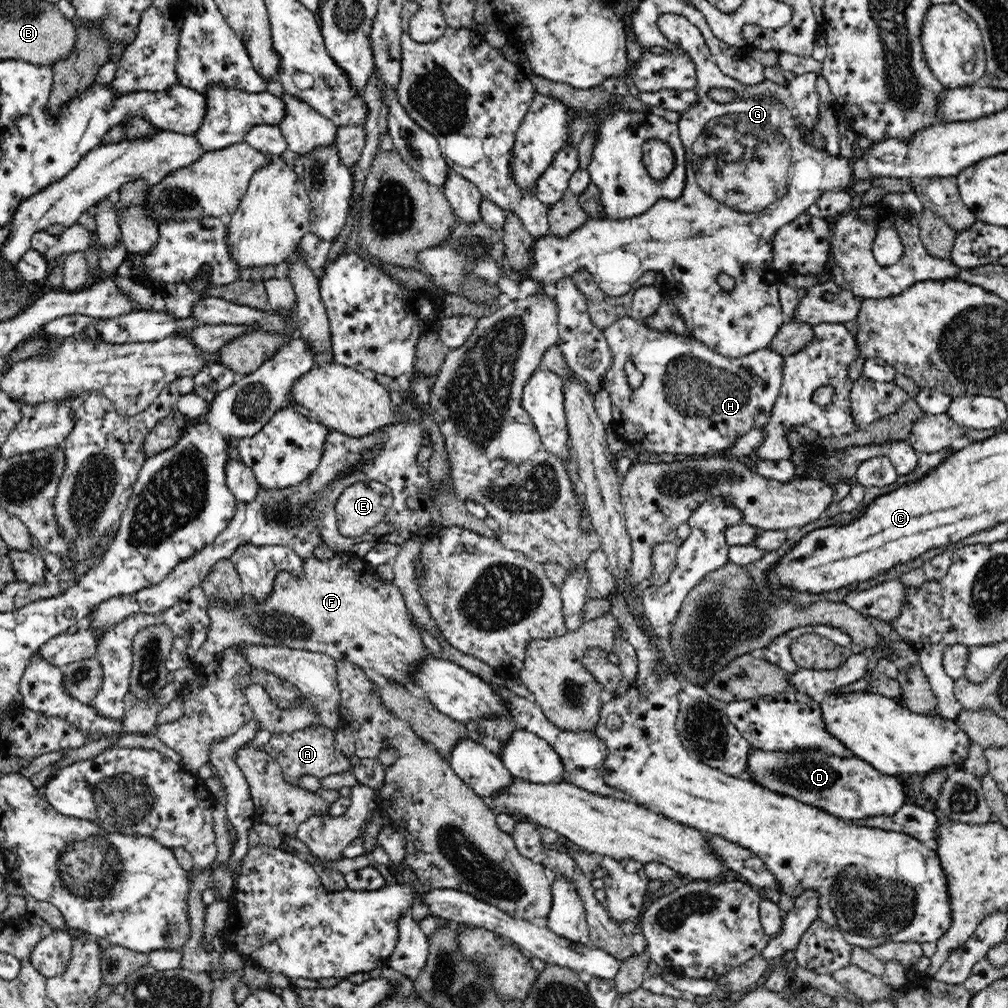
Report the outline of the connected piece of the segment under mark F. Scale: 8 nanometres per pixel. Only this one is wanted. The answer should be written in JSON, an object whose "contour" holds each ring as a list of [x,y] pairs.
{"contour":[[[350,552],[328,558],[326,562],[310,555],[303,560],[303,566],[304,578],[297,578],[286,570],[278,572],[273,582],[274,588],[264,602],[254,602],[248,596],[234,606],[221,600],[209,600],[209,631],[196,653],[196,663],[215,660],[218,653],[236,644],[286,646],[326,654],[337,662],[348,661],[362,669],[370,668],[388,681],[414,690],[412,668],[422,664],[422,660],[434,656],[424,646],[417,626],[411,620],[412,615],[408,611],[404,596],[394,582],[378,580],[369,566]]]}

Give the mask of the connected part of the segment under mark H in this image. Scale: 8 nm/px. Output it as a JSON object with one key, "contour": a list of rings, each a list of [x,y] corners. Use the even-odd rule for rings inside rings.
{"contour":[[[629,316],[619,318],[614,324],[602,330],[605,339],[609,344],[612,352],[612,366],[604,376],[604,384],[602,388],[609,392],[611,398],[611,407],[613,414],[612,426],[614,432],[619,436],[623,442],[634,444],[634,446],[642,446],[644,450],[656,454],[714,454],[714,452],[726,453],[731,446],[743,434],[750,432],[753,428],[762,429],[772,414],[772,406],[780,394],[783,378],[783,362],[784,356],[778,354],[775,350],[770,350],[768,347],[755,350],[747,355],[742,355],[740,358],[725,357],[718,354],[716,351],[710,349],[703,342],[695,342],[689,335],[678,335],[676,333],[662,333],[658,330],[646,327],[641,321],[634,320]],[[631,360],[636,368],[642,372],[644,379],[638,389],[632,389],[628,385],[626,373],[624,372],[624,364]]]}

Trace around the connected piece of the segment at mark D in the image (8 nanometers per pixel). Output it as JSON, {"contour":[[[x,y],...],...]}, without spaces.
{"contour":[[[754,749],[747,756],[747,772],[743,777],[772,792],[795,798],[844,820],[882,814],[892,816],[905,806],[901,779],[878,772],[869,762],[856,756],[842,758],[828,755],[822,749],[796,749],[792,752]]]}

